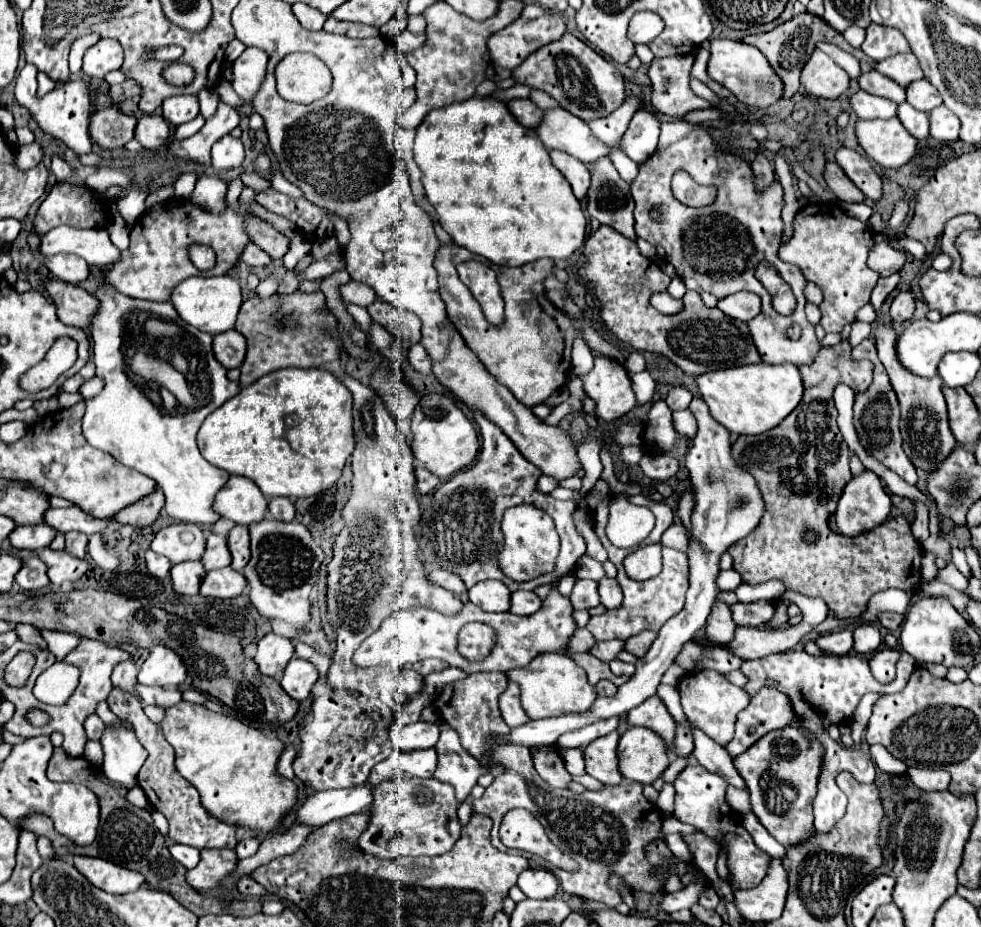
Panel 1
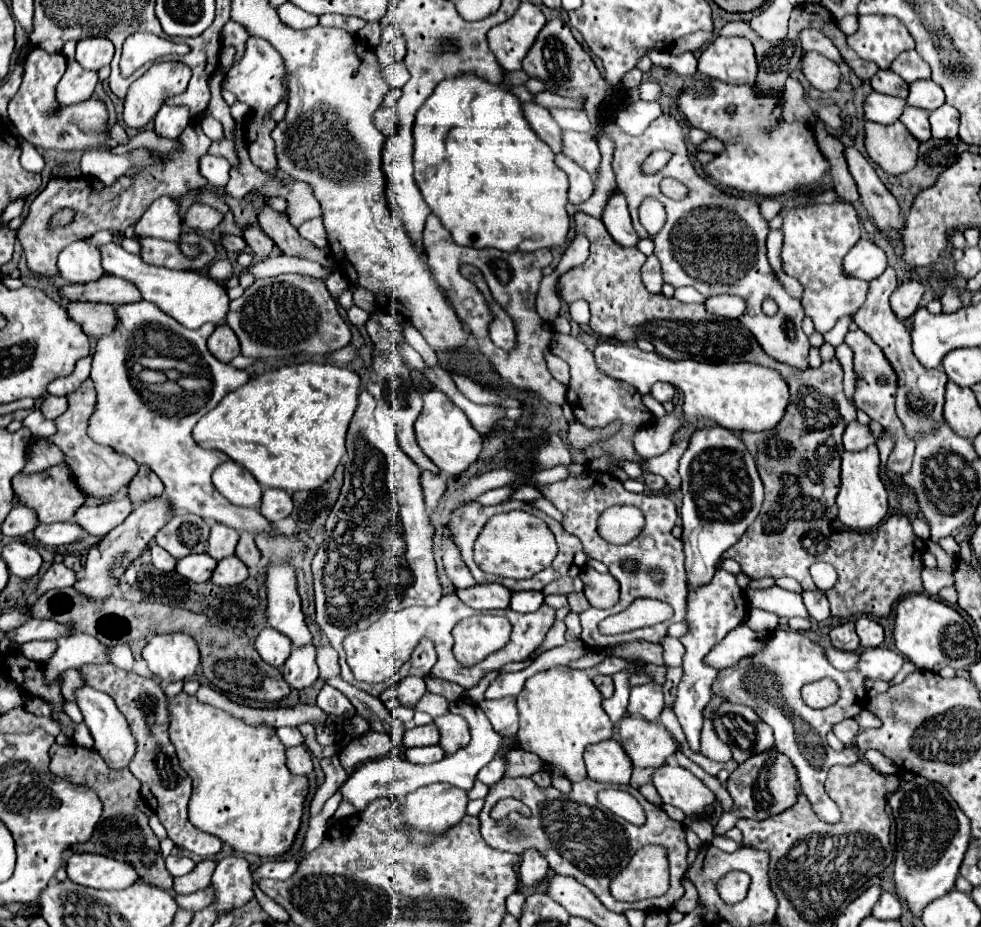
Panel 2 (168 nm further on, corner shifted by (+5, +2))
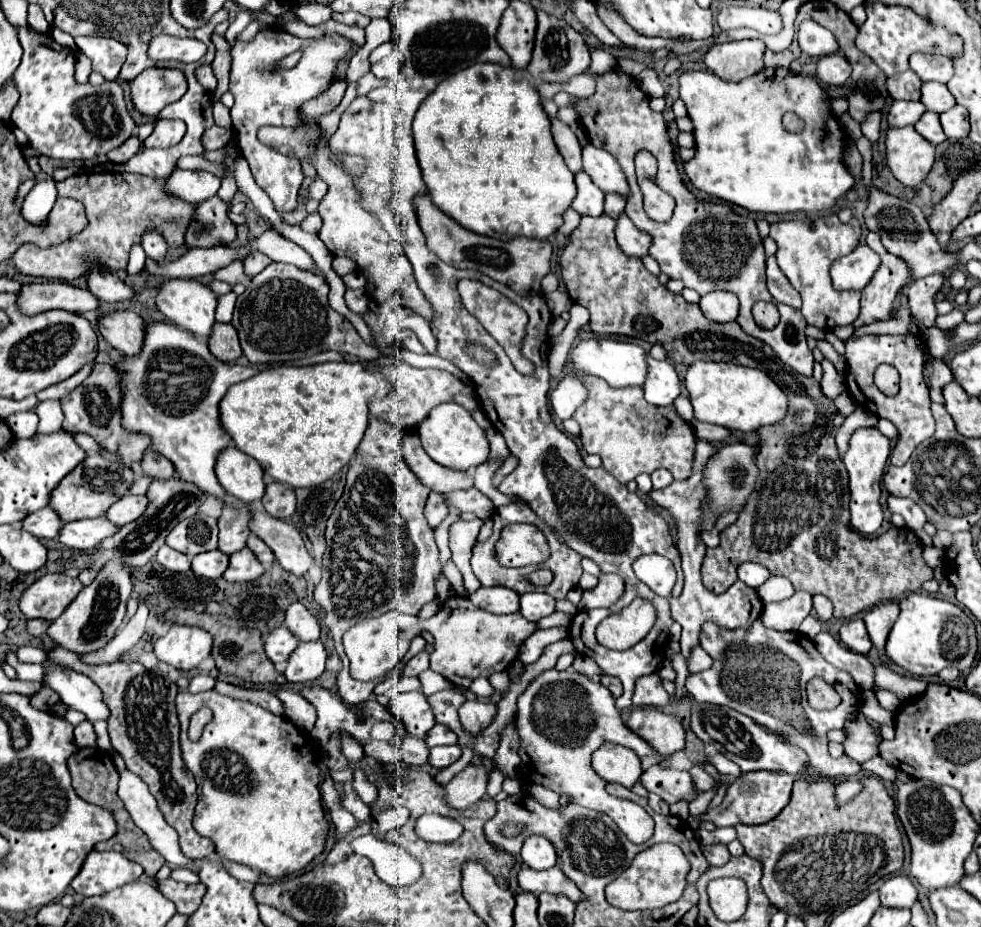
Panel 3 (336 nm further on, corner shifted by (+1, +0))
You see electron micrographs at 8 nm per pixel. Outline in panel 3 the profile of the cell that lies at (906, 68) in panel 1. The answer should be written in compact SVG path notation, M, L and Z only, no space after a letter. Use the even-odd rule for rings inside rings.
M914 54L910 58L910 68L920 78L952 78L954 74L952 58L938 54Z

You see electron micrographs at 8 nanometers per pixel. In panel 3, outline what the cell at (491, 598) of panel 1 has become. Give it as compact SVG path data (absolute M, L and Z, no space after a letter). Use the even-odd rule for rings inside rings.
M480 588L476 594L472 594L470 600L474 606L492 614L512 614L520 610L520 596L510 588Z

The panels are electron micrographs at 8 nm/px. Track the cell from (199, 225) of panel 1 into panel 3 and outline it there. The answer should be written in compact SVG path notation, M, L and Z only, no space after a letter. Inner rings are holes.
M30 282L20 288L16 306L26 316L34 316L46 310L68 310L84 314L98 308L98 298L94 298L90 290L82 290L64 282Z

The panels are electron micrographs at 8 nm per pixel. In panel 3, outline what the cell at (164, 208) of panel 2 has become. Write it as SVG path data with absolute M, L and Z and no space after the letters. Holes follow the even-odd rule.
M148 232L142 238L142 248L146 252L146 258L152 258L156 262L164 260L166 252L168 252L168 244L164 242L164 238L158 232Z

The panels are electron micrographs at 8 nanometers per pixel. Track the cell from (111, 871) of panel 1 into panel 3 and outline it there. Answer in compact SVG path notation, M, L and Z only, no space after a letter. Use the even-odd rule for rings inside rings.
M92 850L80 870L80 874L72 880L72 890L78 896L98 896L130 884L144 874L144 868L132 860L128 860L122 852L98 852Z

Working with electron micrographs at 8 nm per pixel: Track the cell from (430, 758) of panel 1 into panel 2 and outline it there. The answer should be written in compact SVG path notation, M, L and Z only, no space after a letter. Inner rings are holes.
M438 744L424 748L406 748L406 760L412 764L432 764L442 758L444 758L444 750L438 748Z

